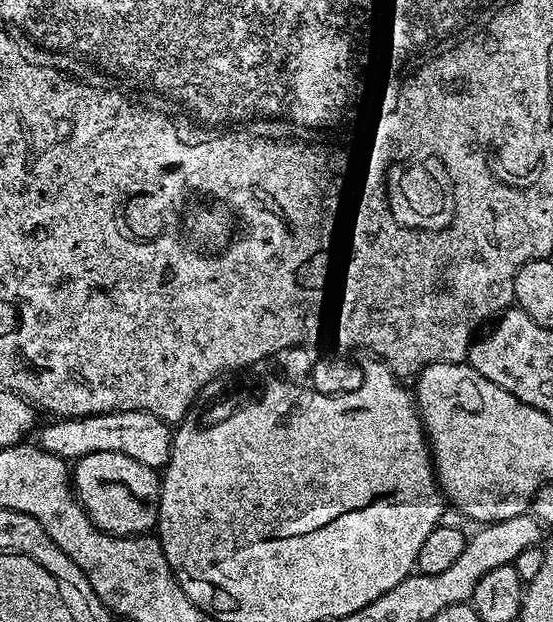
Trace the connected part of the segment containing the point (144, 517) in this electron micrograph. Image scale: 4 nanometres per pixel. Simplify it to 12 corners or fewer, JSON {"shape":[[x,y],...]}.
{"shape":[[124,453],[72,467],[86,516],[107,535],[158,522],[160,475]]}

